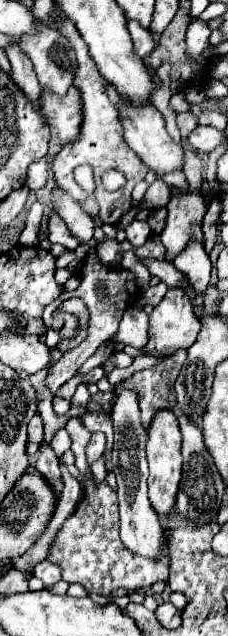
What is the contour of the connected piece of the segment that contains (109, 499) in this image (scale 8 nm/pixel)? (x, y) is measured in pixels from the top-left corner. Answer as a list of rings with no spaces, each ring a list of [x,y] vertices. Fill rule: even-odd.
[[[69,420],[65,430],[71,436],[71,450],[77,458],[75,466],[89,478],[85,482],[85,496],[75,508],[75,512],[65,520],[63,528],[59,530],[55,544],[51,546],[51,552],[47,560],[61,566],[63,580],[73,584],[81,584],[87,592],[97,594],[111,594],[117,588],[125,588],[129,592],[139,588],[149,588],[159,580],[167,580],[169,576],[169,558],[163,556],[163,560],[143,560],[141,556],[135,556],[133,552],[127,552],[123,548],[123,542],[119,538],[119,514],[117,514],[117,494],[107,486],[107,482],[97,484],[91,476],[91,470],[87,468],[87,462],[83,460],[83,448],[87,446],[87,440],[91,432],[83,426],[81,420]]]

